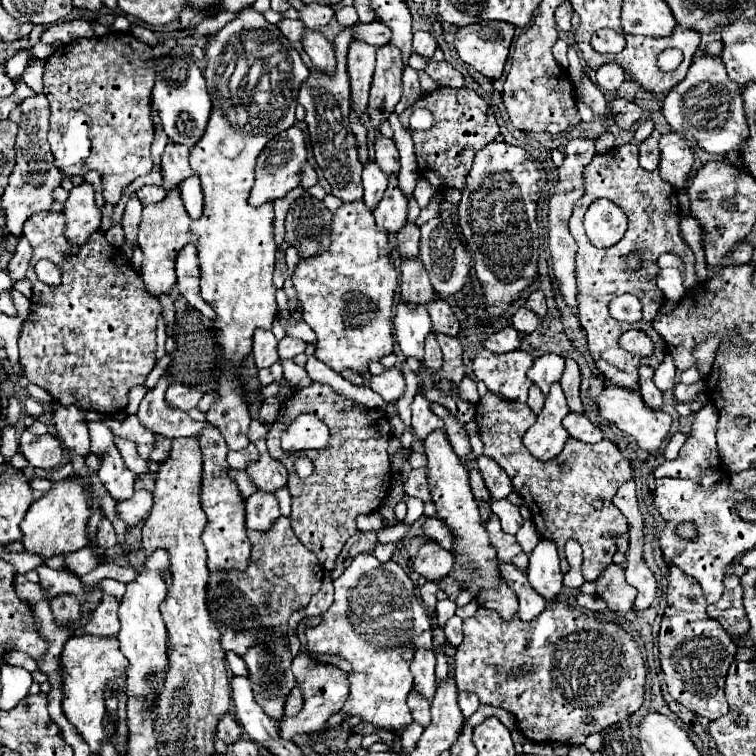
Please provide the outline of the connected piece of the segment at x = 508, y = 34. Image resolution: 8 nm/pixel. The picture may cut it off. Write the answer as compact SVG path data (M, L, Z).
M478 22L462 26L456 32L456 52L462 62L490 80L502 76L510 40L514 38L514 26L506 22Z

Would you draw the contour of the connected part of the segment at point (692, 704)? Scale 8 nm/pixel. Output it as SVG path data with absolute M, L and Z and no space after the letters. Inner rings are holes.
M668 566L668 606L662 616L662 628L658 636L660 646L660 666L666 676L666 686L670 696L686 706L688 710L696 710L696 714L716 720L728 712L728 702L724 696L724 678L734 662L736 644L734 640L718 626L718 622L710 622L706 618L706 600L702 596L700 584L684 574L678 566Z

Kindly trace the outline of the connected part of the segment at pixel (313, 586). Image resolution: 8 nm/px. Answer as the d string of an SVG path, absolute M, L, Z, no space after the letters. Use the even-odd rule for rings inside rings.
M280 516L274 530L268 534L248 530L248 538L252 542L248 568L242 574L234 570L228 576L212 572L208 586L208 606L222 634L222 648L236 652L238 656L246 654L246 650L256 642L268 640L272 630L286 634L290 614L308 606L310 598L320 590L326 574L316 554L298 542L292 532L290 518L286 516Z

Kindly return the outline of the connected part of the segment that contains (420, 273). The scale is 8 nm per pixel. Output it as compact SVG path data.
M420 260L402 262L402 282L400 282L400 298L412 306L426 306L434 300L434 290L430 278Z

